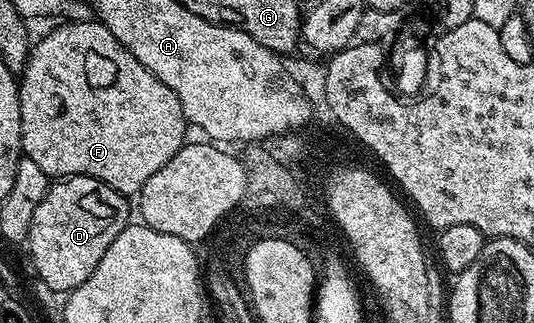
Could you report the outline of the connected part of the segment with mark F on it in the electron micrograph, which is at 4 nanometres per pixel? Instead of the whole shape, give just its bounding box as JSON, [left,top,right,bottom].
[17,20,188,196]

